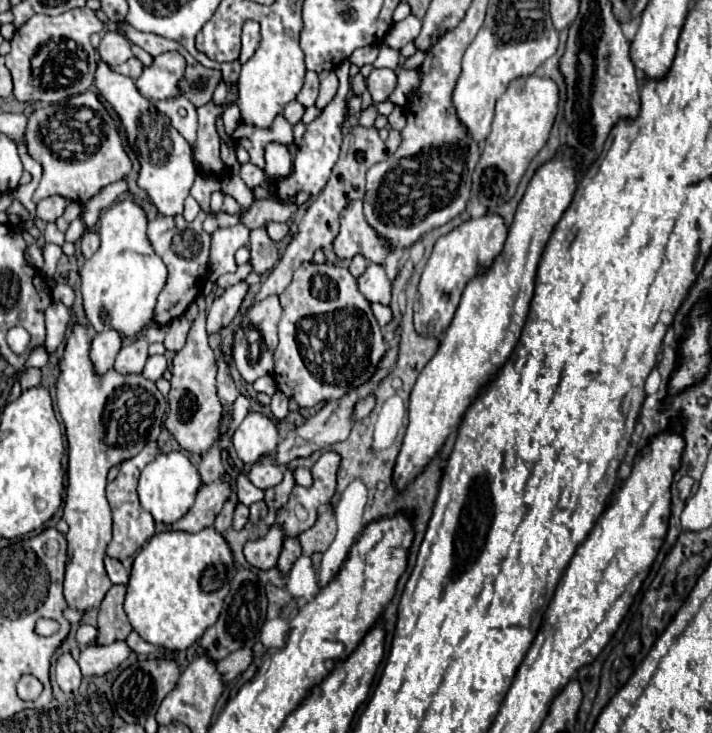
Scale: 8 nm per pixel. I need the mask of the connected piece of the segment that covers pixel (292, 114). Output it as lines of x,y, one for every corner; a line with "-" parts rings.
288,102
286,106
284,106
284,118
294,126
296,122
300,122
300,118
302,118
302,114
304,114
304,106
300,104
300,102

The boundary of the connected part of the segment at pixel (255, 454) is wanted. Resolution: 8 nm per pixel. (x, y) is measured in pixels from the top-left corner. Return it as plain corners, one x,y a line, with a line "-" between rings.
248,412
232,438
234,450
244,464
254,464
278,446
278,428
262,412

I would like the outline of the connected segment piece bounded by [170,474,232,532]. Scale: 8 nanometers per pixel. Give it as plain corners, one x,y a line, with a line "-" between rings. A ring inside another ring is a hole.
226,474
226,478
212,482
208,486
202,486
196,502
188,510
188,514
182,516
178,522
174,522
170,528
184,530
184,532
200,532
202,528
212,526
216,514
222,510
224,502
230,496
230,480
232,480
232,476

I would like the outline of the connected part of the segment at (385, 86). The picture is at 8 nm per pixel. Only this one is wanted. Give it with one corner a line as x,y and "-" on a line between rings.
374,68
366,78
366,86
376,104
384,102
396,88
396,74
394,74
394,70
376,70

